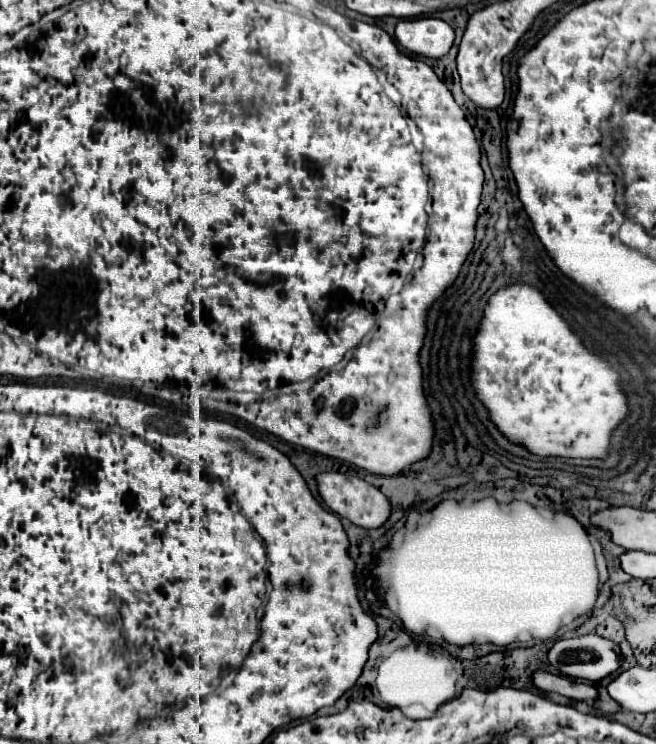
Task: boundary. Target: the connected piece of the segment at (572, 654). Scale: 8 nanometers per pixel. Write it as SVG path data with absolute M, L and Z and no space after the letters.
M591 633L557 641L549 651L549 663L567 677L601 681L621 667L623 655L617 643Z

